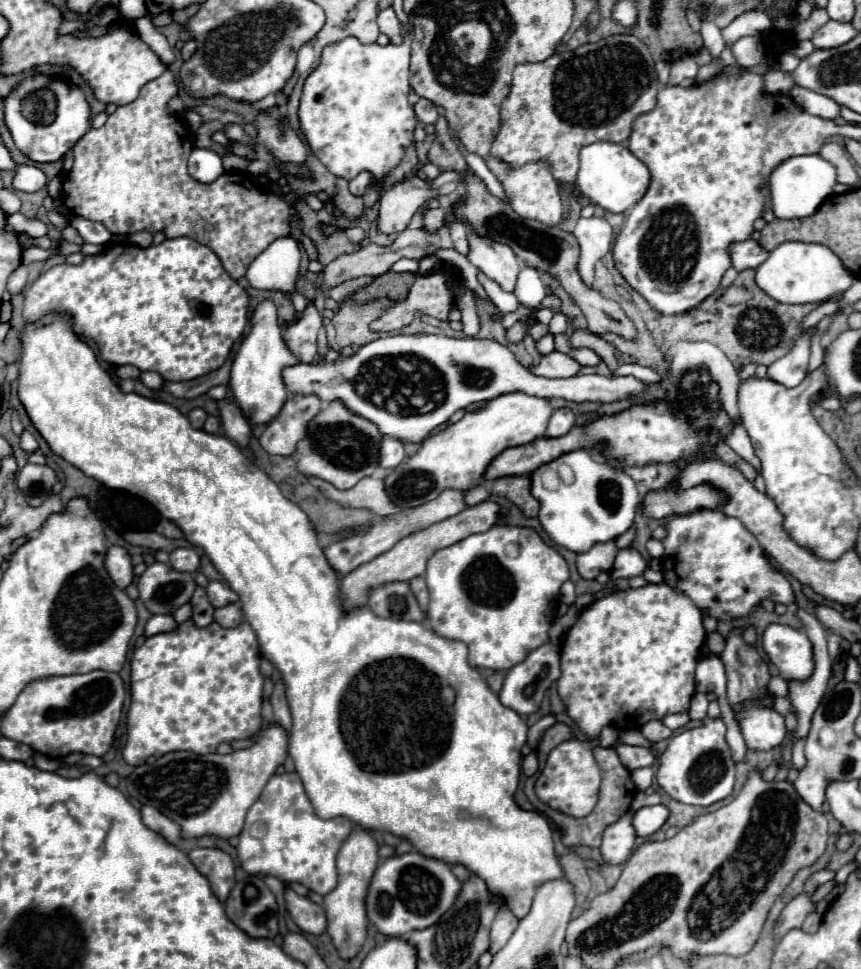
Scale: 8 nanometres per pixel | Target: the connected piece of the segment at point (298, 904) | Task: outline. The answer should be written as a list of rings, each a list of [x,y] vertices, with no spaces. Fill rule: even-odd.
[[[285,890],[285,904],[293,918],[293,922],[307,934],[323,934],[325,932],[325,912],[321,906],[311,902],[305,896],[295,894],[293,890]]]

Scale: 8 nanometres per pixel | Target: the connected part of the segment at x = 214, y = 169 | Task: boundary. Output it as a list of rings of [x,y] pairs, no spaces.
[[[193,148],[191,156],[189,156],[189,174],[197,180],[197,182],[213,182],[215,178],[219,178],[223,174],[223,164],[221,164],[221,156],[209,148]]]

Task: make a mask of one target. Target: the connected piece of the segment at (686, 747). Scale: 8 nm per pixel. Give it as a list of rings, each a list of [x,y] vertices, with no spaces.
[[[697,692],[693,696],[693,704],[689,708],[691,720],[701,722],[701,726],[695,726],[691,730],[685,730],[677,736],[671,738],[667,750],[663,754],[655,752],[652,744],[644,738],[637,728],[621,729],[619,740],[623,744],[631,746],[643,746],[649,748],[659,764],[657,764],[657,782],[659,786],[673,798],[683,804],[693,804],[693,806],[709,806],[713,802],[719,802],[727,798],[733,792],[733,782],[735,782],[735,760],[731,756],[731,748],[725,740],[725,722],[721,718],[709,718],[707,714],[707,696]]]

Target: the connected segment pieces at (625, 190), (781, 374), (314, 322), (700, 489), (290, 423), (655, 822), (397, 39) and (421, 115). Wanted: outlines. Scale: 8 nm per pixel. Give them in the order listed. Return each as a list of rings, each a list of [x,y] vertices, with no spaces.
[[[613,142],[589,144],[581,150],[579,160],[581,166],[577,174],[577,188],[593,204],[601,206],[611,214],[627,214],[649,190],[651,184],[649,168],[645,168],[645,164],[637,160],[637,156],[633,156],[629,148],[623,144],[613,144]]]
[[[809,330],[801,332],[801,336],[797,338],[797,342],[789,350],[789,354],[785,354],[783,358],[779,358],[777,362],[773,362],[769,366],[767,378],[775,380],[787,388],[799,386],[803,382],[803,378],[807,376],[811,338],[813,338],[813,334]]]
[[[309,304],[303,318],[283,330],[283,340],[299,362],[315,362],[319,328],[321,328],[321,314],[315,310],[313,304]]]
[[[677,484],[649,490],[643,498],[643,514],[647,518],[667,518],[671,514],[689,514],[701,508],[717,508],[725,504],[727,496],[711,484],[697,484],[681,490]]]
[[[315,394],[289,398],[279,416],[267,424],[259,436],[259,444],[273,456],[289,456],[295,452],[295,444],[305,436],[309,420],[321,410],[321,400]]]
[[[659,804],[659,806],[645,806],[641,810],[635,812],[633,816],[633,826],[635,826],[635,832],[637,836],[651,836],[653,832],[657,832],[669,818],[669,810]]]
[[[391,6],[381,8],[381,10],[377,12],[377,24],[379,24],[379,30],[381,30],[383,34],[387,34],[393,44],[401,44],[401,42],[403,42],[403,36],[401,36],[401,32],[399,32],[399,28],[401,28],[399,18],[397,18],[397,14],[393,12]]]
[[[419,98],[419,102],[415,104],[415,114],[417,114],[419,122],[423,122],[423,124],[435,124],[437,116],[439,116],[437,106],[427,98]]]

